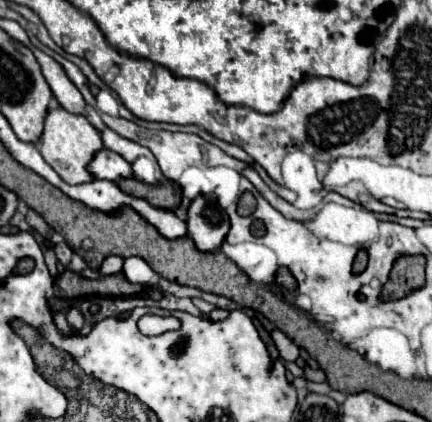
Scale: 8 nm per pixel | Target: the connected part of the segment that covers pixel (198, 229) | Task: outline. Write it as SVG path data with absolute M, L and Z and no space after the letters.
M198 197L188 209L188 233L200 251L218 251L226 233L230 231L230 219L216 201Z

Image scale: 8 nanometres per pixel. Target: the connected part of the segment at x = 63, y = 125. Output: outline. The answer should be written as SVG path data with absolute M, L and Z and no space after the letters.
M64 107L50 109L46 123L44 123L44 133L40 137L38 149L44 157L44 161L70 185L80 185L80 183L90 183L94 181L92 173L88 171L88 163L94 159L98 151L104 149L100 131L88 123L84 115L74 115L68 113Z

